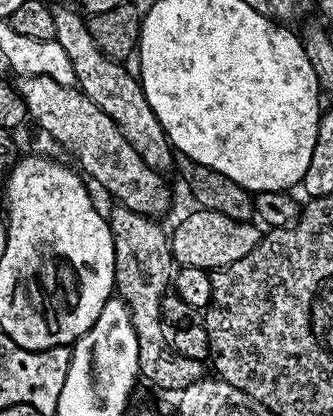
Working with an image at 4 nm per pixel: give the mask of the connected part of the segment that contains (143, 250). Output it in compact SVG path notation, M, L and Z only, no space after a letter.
M116 206L110 212L112 237L114 238L115 295L128 304L138 334L138 362L140 375L160 388L182 390L204 375L205 365L194 358L184 357L170 343L169 333L163 321L163 300L174 280L174 261L169 233L153 217L143 216L134 210Z

